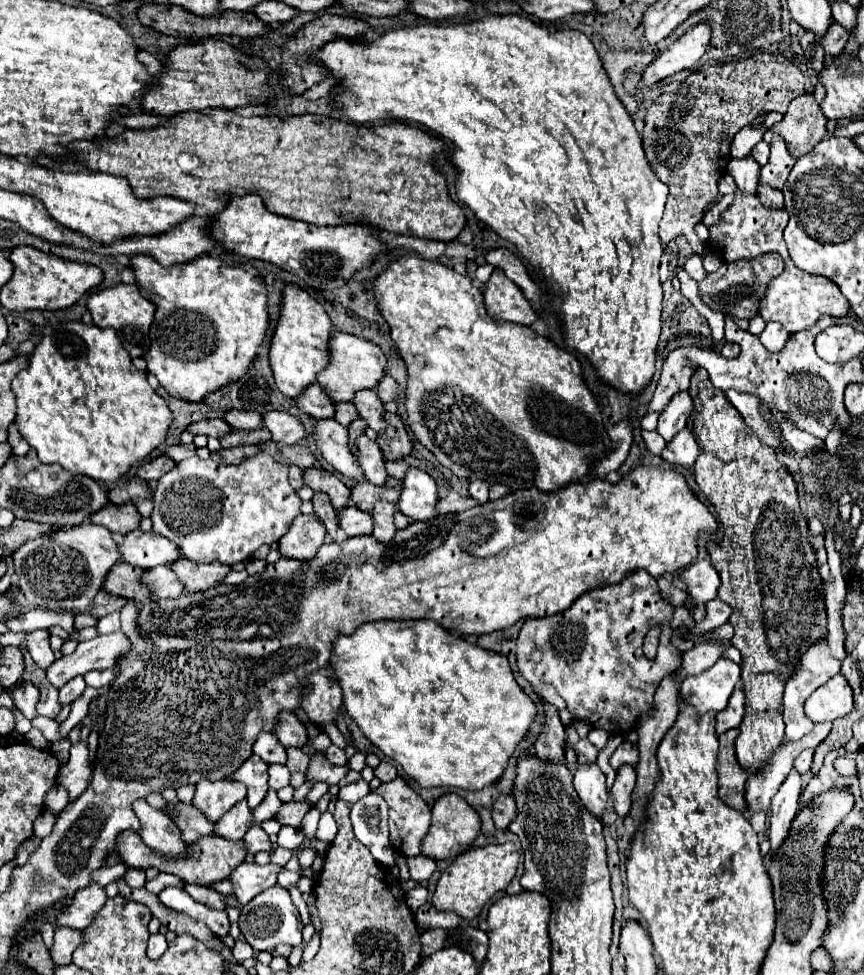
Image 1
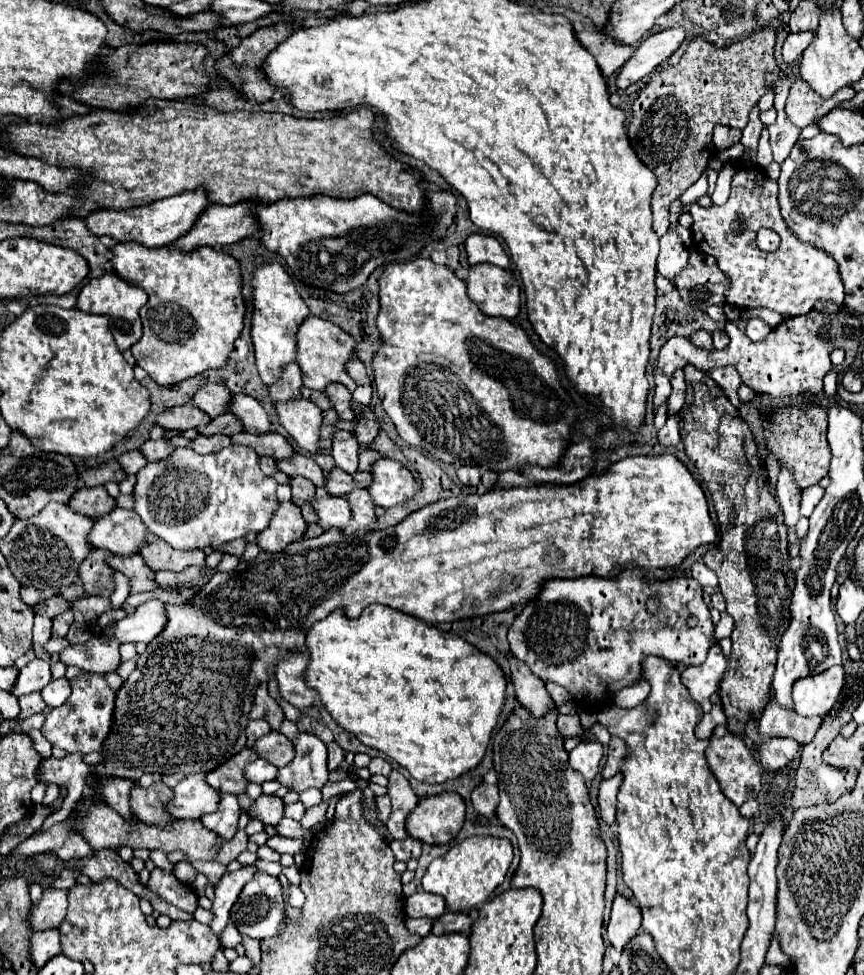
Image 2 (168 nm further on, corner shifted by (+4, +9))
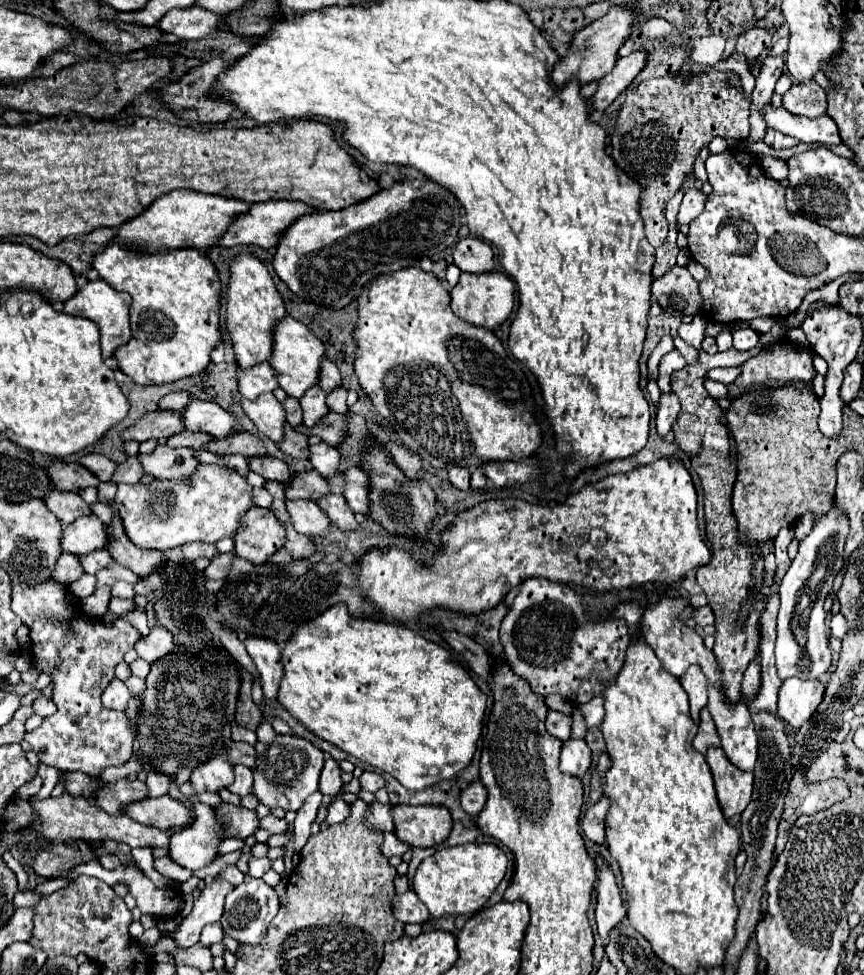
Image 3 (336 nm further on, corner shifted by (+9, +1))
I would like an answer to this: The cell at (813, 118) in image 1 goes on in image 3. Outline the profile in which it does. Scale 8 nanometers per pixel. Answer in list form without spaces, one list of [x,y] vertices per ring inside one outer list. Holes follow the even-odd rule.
[[[816,81],[794,83],[782,95],[782,105],[784,109],[788,109],[794,115],[816,119],[826,113],[826,93]]]

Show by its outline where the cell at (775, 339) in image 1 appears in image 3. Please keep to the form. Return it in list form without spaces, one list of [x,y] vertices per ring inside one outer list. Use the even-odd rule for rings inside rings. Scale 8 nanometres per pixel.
[[[738,329],[734,333],[734,349],[748,351],[758,345],[758,339],[760,339],[760,335],[754,329]]]

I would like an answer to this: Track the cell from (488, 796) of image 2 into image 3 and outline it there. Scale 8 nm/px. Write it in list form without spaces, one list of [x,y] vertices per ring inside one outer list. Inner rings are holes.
[[[474,781],[470,783],[462,793],[460,793],[460,803],[462,809],[470,815],[478,815],[482,811],[482,807],[486,805],[486,787],[482,785],[482,781]]]

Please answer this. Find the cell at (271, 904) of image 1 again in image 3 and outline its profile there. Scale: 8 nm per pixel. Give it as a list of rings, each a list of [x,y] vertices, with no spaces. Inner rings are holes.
[[[246,877],[230,895],[226,895],[226,907],[220,923],[224,927],[224,933],[236,939],[238,943],[258,945],[264,939],[268,923],[277,915],[279,908],[279,897],[270,885],[266,885],[262,879]]]

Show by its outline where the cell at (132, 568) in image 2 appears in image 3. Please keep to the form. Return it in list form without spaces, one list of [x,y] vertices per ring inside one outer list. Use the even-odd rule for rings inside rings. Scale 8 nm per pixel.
[[[96,549],[96,553],[86,553],[78,559],[80,559],[80,565],[82,565],[84,573],[90,573],[90,575],[96,575],[96,571],[104,569],[112,561],[112,557],[106,549]]]

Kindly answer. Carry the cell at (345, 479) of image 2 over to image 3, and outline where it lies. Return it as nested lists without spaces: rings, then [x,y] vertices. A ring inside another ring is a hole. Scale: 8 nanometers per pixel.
[[[316,471],[294,473],[294,479],[290,479],[288,485],[284,487],[284,495],[288,499],[312,499],[312,501],[316,501],[324,493],[330,493],[328,483]]]

